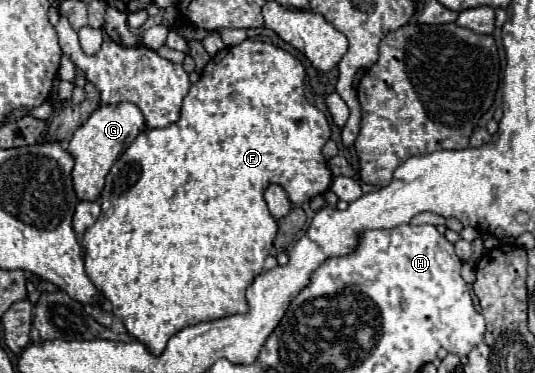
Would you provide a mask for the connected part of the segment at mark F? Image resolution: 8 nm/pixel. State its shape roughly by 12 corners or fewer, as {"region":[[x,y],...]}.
{"region":[[220,50],[118,158],[86,274],[152,354],[328,192],[302,62]]}

